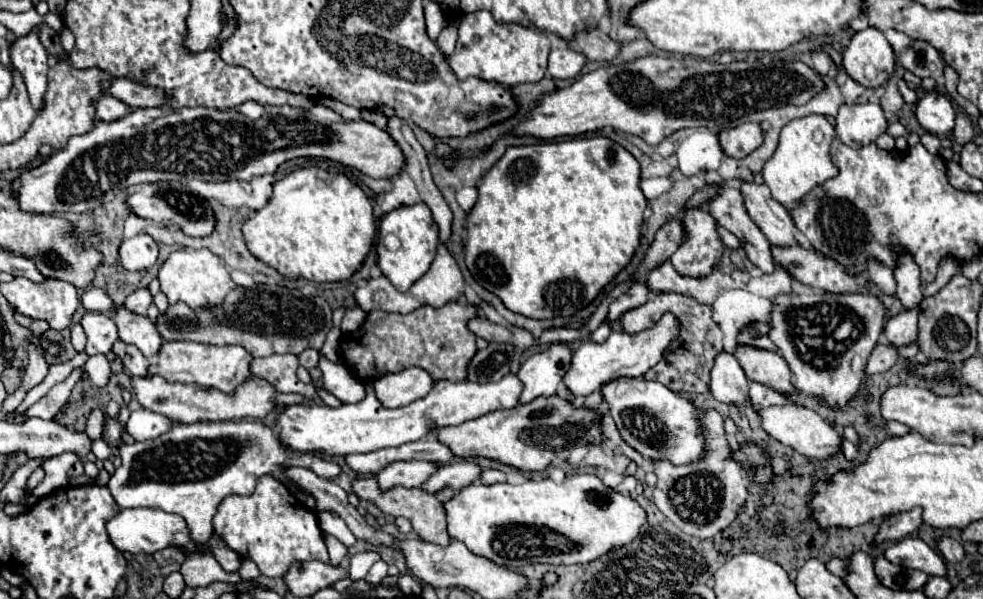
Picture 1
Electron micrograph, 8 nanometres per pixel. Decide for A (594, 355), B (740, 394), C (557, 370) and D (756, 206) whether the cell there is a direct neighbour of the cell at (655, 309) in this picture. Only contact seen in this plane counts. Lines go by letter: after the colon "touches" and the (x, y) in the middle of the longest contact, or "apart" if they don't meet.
A: touches (652, 326)
B: touches (711, 367)
C: apart
D: apart

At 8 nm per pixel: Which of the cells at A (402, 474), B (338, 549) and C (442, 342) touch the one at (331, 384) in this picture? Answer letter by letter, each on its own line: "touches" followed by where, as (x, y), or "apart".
A: apart
B: apart
C: touches (352, 372)

